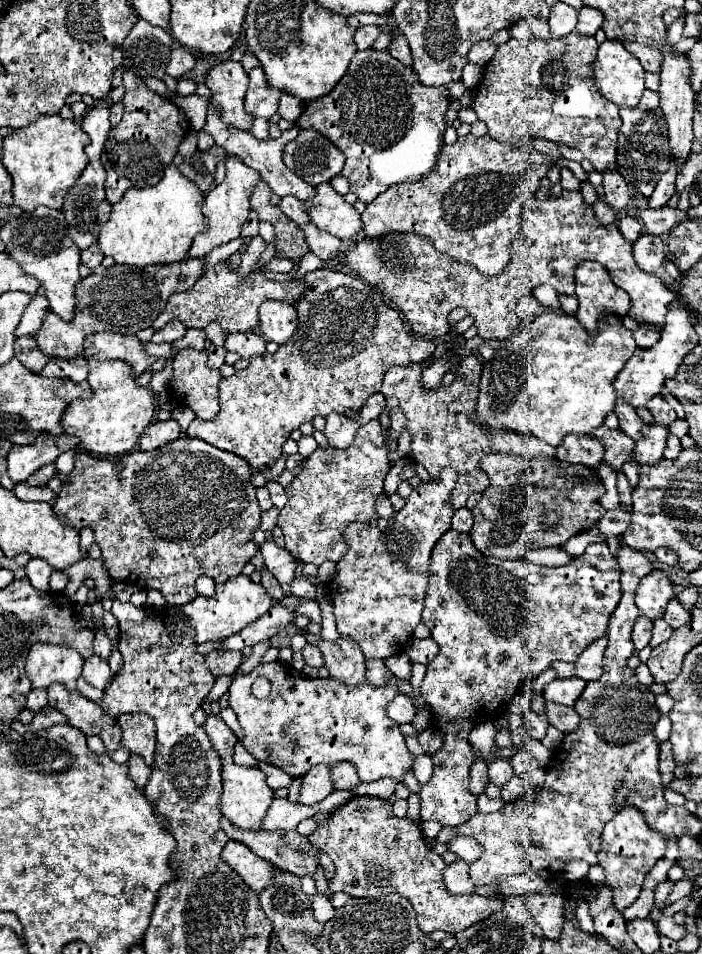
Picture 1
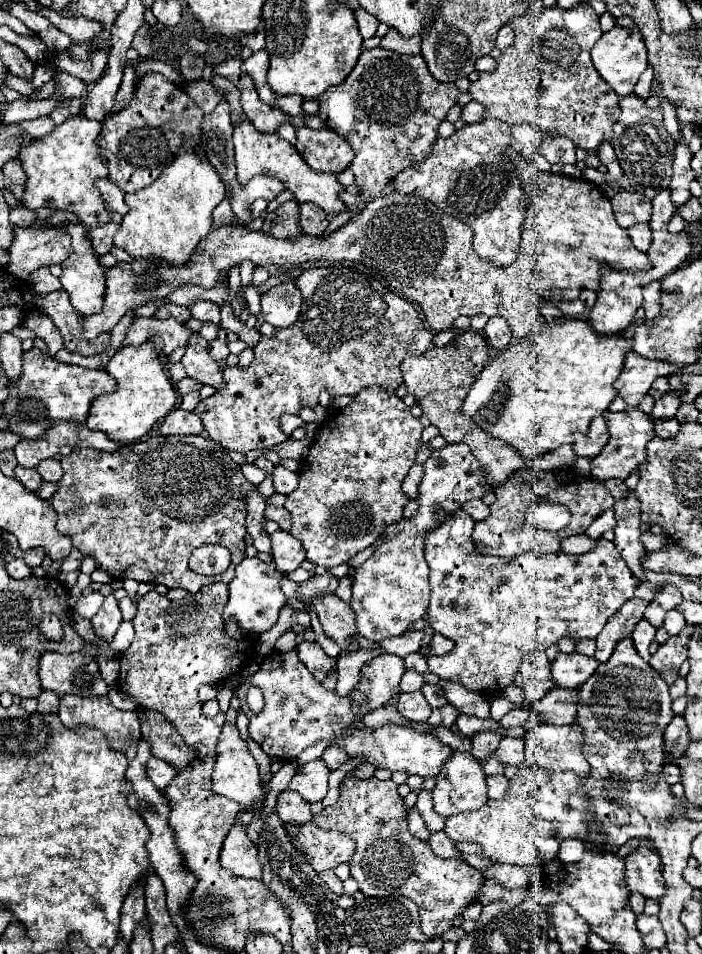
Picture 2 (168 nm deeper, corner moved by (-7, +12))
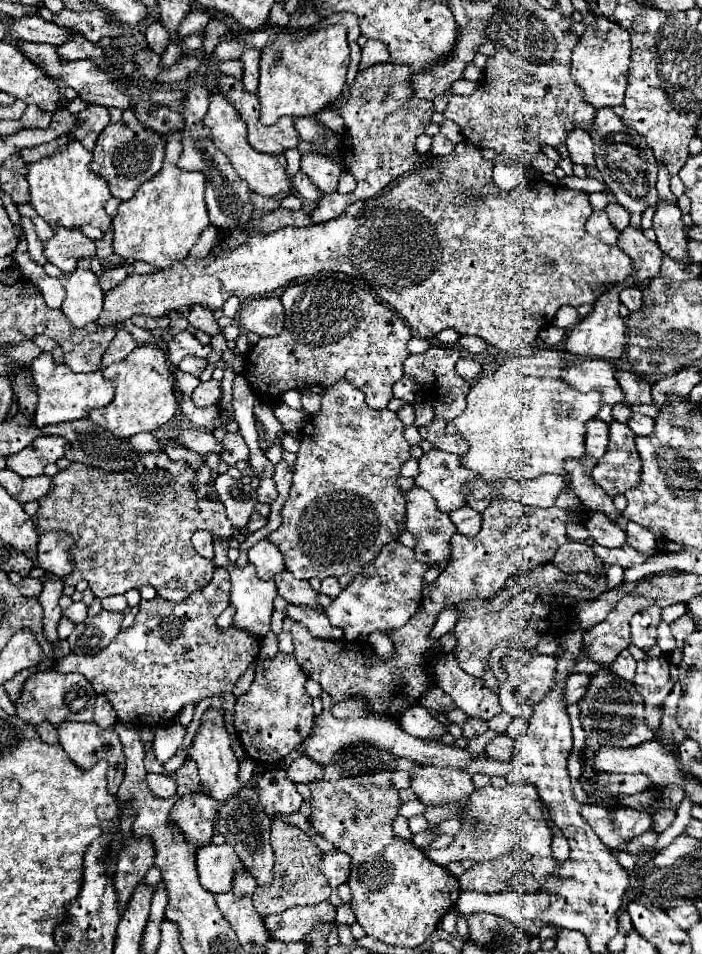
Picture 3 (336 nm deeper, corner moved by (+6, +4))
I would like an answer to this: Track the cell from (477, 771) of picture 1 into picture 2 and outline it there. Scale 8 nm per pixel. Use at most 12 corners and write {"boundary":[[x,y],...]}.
{"boundary":[[480,731],[472,737],[476,759],[486,759],[498,749],[498,731]]}

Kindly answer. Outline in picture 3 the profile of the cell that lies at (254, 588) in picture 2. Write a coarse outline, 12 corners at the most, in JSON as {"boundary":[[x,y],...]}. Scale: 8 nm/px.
{"boundary":[[227,557],[233,627],[263,639],[271,631],[275,581],[257,579]]}

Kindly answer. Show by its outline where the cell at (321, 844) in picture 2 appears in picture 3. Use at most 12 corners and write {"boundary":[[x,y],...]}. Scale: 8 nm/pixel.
{"boundary":[[339,849],[323,853],[321,873],[329,887],[347,881],[349,855]]}

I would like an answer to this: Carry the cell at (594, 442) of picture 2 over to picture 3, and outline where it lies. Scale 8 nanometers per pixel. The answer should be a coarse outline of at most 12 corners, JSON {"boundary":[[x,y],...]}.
{"boundary":[[587,423],[585,453],[601,459],[607,451],[609,425]]}

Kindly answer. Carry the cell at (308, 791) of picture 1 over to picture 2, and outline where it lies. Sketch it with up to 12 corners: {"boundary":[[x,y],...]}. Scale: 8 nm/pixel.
{"boundary":[[322,759],[298,767],[288,789],[322,801],[330,771]]}

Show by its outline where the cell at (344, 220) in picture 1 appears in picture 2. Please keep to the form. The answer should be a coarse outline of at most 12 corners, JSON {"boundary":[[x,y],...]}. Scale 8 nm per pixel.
{"boundary":[[234,129],[238,179],[264,173],[298,203],[332,215],[346,205],[336,175],[312,171],[294,145],[262,135]]}

